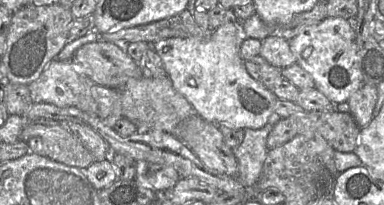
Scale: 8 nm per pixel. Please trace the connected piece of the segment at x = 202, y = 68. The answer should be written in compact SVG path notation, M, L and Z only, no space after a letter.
M225 23L222 24L219 28L213 30L211 36L205 40L199 40L195 38L166 38L151 43L150 46L153 47L153 49L156 51L156 53L160 56L161 60L163 61L165 70L167 72L167 76L171 80L174 88L188 100L196 114L203 118L205 121L216 124L218 126L225 125L232 129L261 129L275 118L274 105L278 98L276 97L273 91L267 89L263 84L256 81L247 72L246 66L240 56L239 51L240 44L244 38L246 37L241 35L241 31L237 24Z

